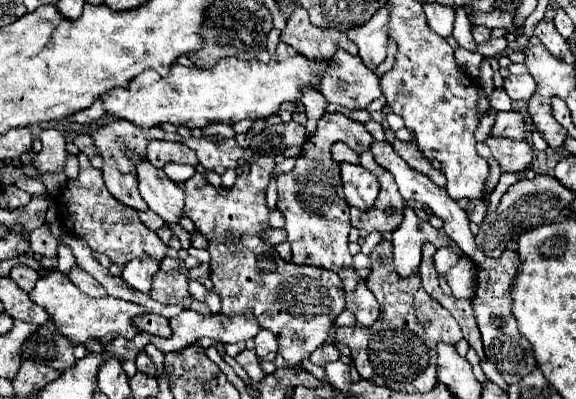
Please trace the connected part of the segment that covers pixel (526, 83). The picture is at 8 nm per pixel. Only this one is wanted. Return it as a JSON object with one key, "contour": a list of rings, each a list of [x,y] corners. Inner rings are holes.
{"contour":[[[526,73],[526,75],[508,75],[504,79],[504,91],[508,93],[508,97],[512,101],[518,101],[518,99],[528,101],[532,97],[532,93],[536,91],[536,83],[534,83],[530,73]]]}

